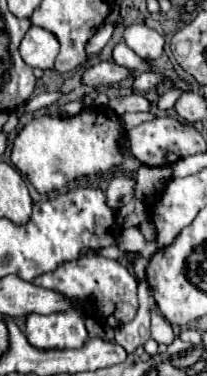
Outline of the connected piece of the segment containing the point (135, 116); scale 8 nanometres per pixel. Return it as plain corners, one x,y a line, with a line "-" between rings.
125,113
123,117
121,117
121,121
123,121
123,127
129,131
129,129
133,129
135,125
139,125
139,123
145,123
145,121
151,121
153,119
153,115
151,113

